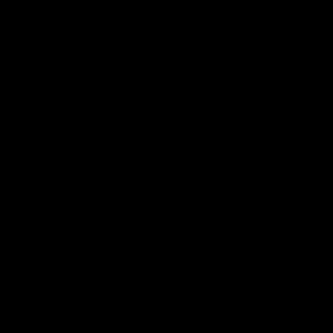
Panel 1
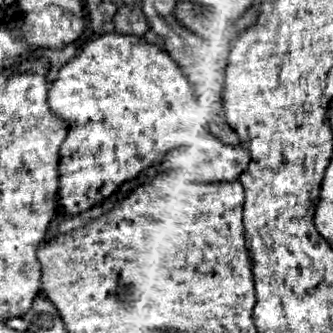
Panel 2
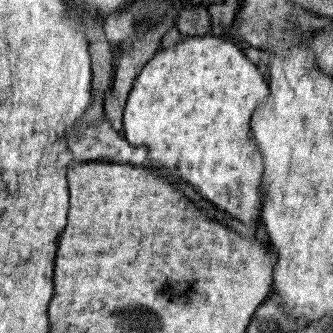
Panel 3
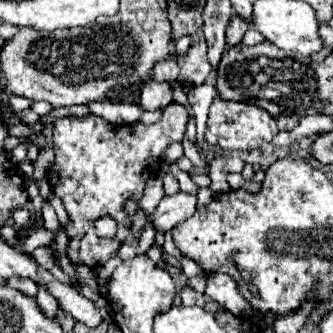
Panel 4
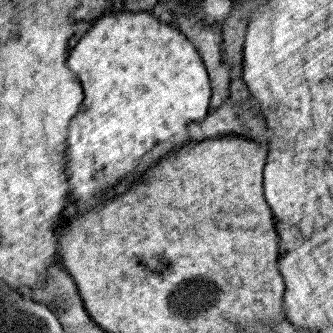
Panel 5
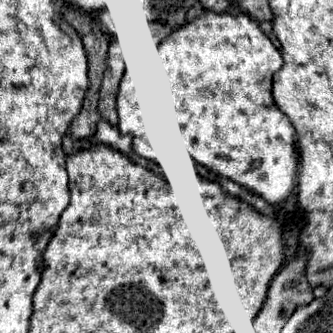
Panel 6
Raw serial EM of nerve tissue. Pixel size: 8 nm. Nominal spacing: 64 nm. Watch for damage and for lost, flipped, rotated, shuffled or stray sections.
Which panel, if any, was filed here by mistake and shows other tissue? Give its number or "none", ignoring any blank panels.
4

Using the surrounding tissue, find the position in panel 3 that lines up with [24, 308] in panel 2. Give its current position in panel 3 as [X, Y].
[287, 312]

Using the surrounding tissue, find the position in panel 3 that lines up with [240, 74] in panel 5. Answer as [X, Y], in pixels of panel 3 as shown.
[93, 99]

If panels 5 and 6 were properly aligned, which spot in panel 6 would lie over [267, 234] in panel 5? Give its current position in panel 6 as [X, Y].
[60, 243]

